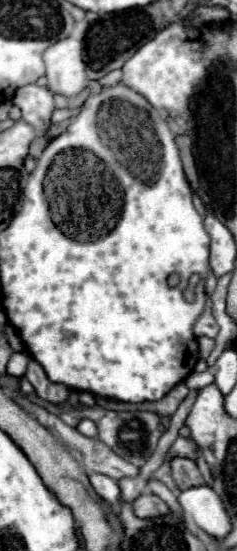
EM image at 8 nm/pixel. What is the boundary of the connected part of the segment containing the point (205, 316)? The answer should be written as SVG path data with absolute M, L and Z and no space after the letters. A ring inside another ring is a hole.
M205 308L205 312L201 314L201 318L199 318L199 320L195 322L195 326L193 326L193 334L195 334L195 336L209 336L209 338L215 338L217 332L219 332L217 322L215 322L215 318L211 316L211 312Z

